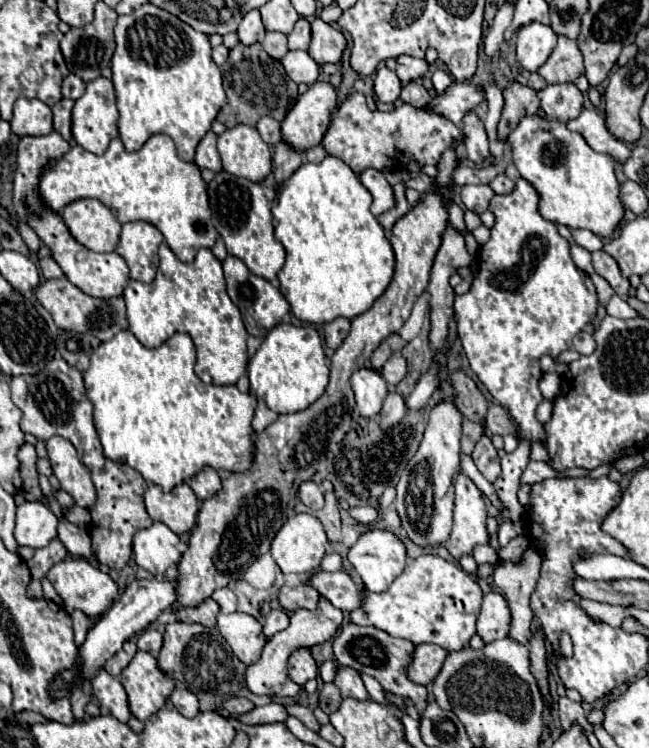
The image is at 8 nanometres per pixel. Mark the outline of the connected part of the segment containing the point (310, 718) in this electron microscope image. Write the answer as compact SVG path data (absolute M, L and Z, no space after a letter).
M287 705L285 709L287 709L289 715L297 717L307 729L319 731L319 723L317 723L317 719L315 719L315 715L313 715L311 709L307 709L307 707L303 707L303 705Z

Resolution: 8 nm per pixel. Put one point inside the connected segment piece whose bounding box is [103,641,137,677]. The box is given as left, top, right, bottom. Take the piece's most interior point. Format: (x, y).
(119, 661)

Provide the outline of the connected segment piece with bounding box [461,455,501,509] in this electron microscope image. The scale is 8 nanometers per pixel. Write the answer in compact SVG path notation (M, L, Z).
M463 455L461 457L461 469L463 469L463 473L491 499L491 503L499 509L501 507L501 501L497 499L497 495L495 495L495 491L493 491L493 485L479 473L479 469L475 467L475 463L473 463L473 459L471 457L467 457L467 455Z

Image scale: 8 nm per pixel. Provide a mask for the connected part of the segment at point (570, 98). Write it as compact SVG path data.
M573 83L547 85L543 91L537 91L541 109L563 123L575 119L583 109L583 95Z

